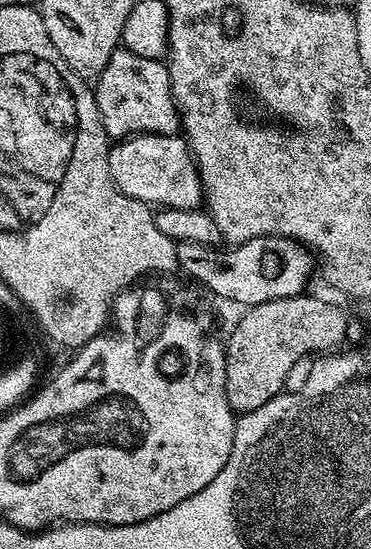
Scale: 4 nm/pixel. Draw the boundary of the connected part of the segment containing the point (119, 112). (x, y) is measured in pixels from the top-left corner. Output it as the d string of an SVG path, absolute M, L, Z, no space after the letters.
M123 47L117 48L116 52L110 55L110 61L106 63L106 67L100 72L99 77L95 78L94 92L96 106L109 138L127 139L142 133L172 135L181 128L180 114L176 108L176 101L172 97L168 66L163 60L142 59L142 55L134 55Z

